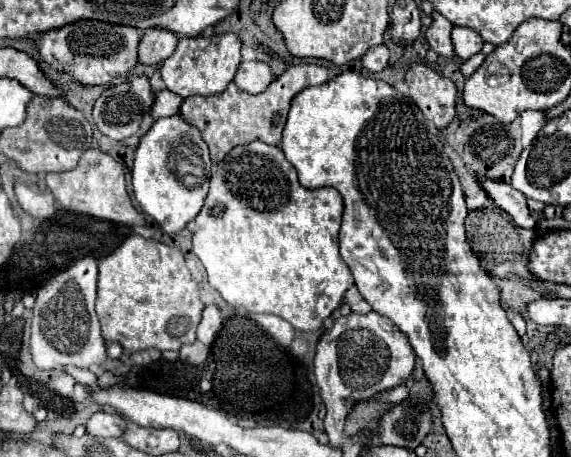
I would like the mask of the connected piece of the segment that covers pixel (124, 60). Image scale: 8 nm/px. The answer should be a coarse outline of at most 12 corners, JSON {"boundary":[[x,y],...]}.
{"boundary":[[96,20],[48,30],[40,58],[84,86],[138,64],[140,30]]}

